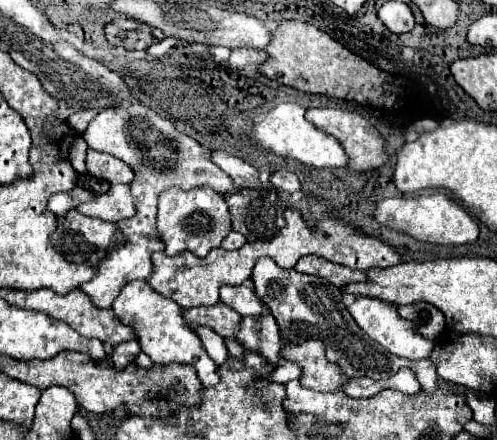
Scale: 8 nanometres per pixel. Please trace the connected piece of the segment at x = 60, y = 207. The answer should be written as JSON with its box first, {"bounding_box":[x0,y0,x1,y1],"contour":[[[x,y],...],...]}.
{"bounding_box":[47,187,93,217],"contour":[[[75,187],[73,191],[51,195],[51,199],[47,203],[47,211],[51,211],[55,217],[63,217],[63,215],[67,215],[67,211],[71,211],[73,207],[77,207],[89,199],[93,199],[93,195],[87,189]]]}

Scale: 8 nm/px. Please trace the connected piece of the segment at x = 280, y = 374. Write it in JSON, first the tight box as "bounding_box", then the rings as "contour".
{"bounding_box":[268,359,301,383],"contour":[[[287,359],[287,361],[283,361],[268,378],[271,381],[275,381],[275,383],[287,383],[287,381],[291,381],[291,379],[299,379],[299,375],[301,375],[301,367],[297,367],[297,363],[291,363],[291,361]]]}

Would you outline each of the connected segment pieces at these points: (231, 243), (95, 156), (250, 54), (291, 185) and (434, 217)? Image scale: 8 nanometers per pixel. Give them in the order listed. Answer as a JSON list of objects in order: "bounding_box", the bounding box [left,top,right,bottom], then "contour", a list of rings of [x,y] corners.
[{"bounding_box":[221,231,245,249],"contour":[[[231,231],[231,233],[223,239],[221,247],[223,247],[223,249],[239,249],[243,243],[245,243],[245,237],[239,235],[239,233],[235,233],[235,231]]]},{"bounding_box":[85,149,135,183],"contour":[[[87,149],[85,163],[87,163],[87,171],[93,177],[105,179],[109,183],[131,183],[135,177],[133,169],[127,163],[123,163],[121,159],[109,153],[99,153],[95,149]]]},{"bounding_box":[227,49,267,71],"contour":[[[233,49],[229,59],[227,59],[227,65],[229,69],[235,69],[235,71],[241,71],[245,69],[247,65],[259,65],[263,63],[263,59],[267,59],[267,55],[263,55],[263,51],[259,49]]]},{"bounding_box":[271,169,301,193],"contour":[[[285,169],[275,171],[275,173],[271,175],[271,183],[273,183],[275,187],[279,187],[281,191],[291,191],[291,193],[301,191],[301,183],[299,183],[297,175],[291,173],[291,171],[285,171]]]},{"bounding_box":[373,193,479,245],"contour":[[[443,193],[383,199],[377,203],[373,217],[381,225],[407,233],[409,237],[413,237],[417,241],[425,241],[425,243],[467,245],[467,243],[477,241],[477,237],[479,237],[479,225],[471,219],[471,215],[463,207],[459,207],[455,201],[445,197]]]}]

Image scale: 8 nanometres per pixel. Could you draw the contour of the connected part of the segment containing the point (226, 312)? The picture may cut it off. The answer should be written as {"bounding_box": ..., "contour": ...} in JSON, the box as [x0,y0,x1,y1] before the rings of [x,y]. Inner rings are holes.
{"bounding_box":[183,303,241,337],"contour":[[[225,303],[211,305],[211,307],[185,309],[183,319],[191,331],[195,331],[197,327],[207,327],[223,337],[237,337],[239,323],[241,323],[239,313],[229,309]]]}

